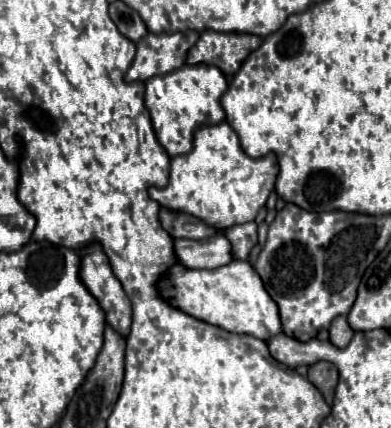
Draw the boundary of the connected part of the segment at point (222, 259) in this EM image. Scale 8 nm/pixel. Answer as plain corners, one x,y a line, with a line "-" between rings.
224,233
208,237
208,241
174,239
174,253
186,267
192,269
214,269
232,261
230,241

